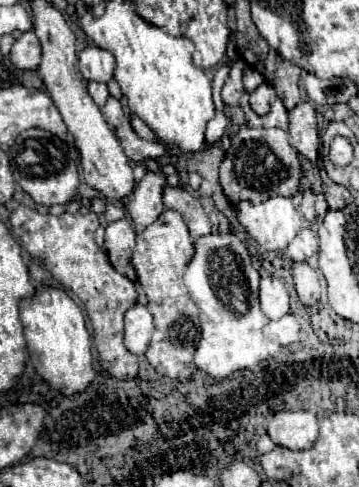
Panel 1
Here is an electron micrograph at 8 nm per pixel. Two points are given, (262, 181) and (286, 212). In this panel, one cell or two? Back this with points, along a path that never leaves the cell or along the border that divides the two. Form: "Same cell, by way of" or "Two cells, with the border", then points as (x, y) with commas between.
Two cells, with the border (235, 206), (244, 201), (250, 202), (251, 204), (260, 204), (261, 202), (268, 200), (269, 198), (274, 198), (277, 196), (295, 198)

